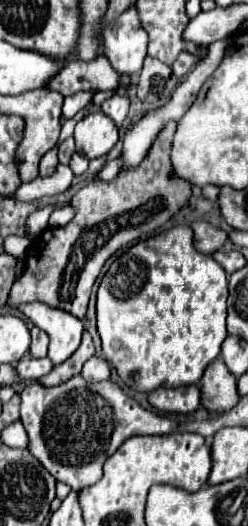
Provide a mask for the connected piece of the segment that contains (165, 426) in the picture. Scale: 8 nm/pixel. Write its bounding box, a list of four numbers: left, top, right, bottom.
[21,375,177,491]

